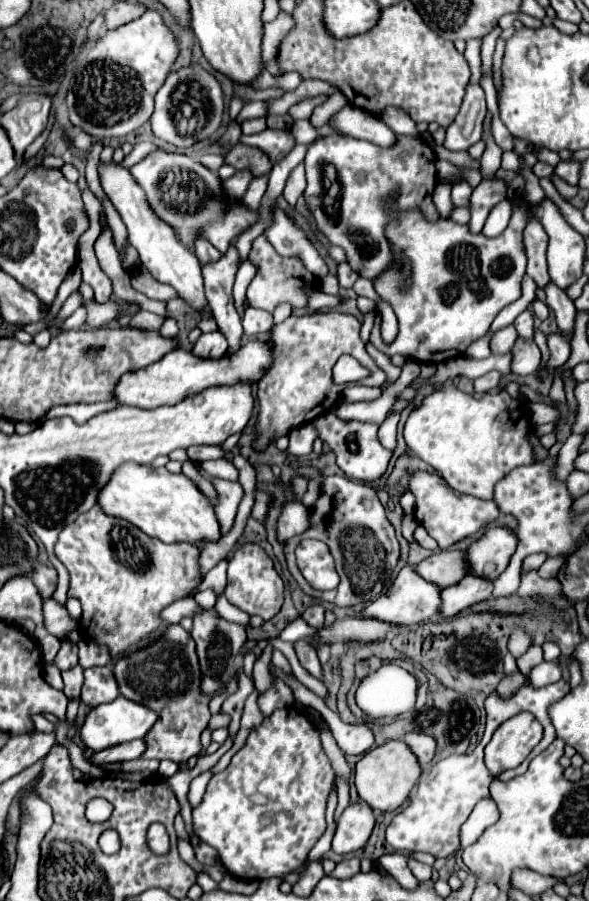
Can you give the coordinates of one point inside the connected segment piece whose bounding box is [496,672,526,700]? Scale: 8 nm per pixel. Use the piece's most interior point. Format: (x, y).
(511, 683)

